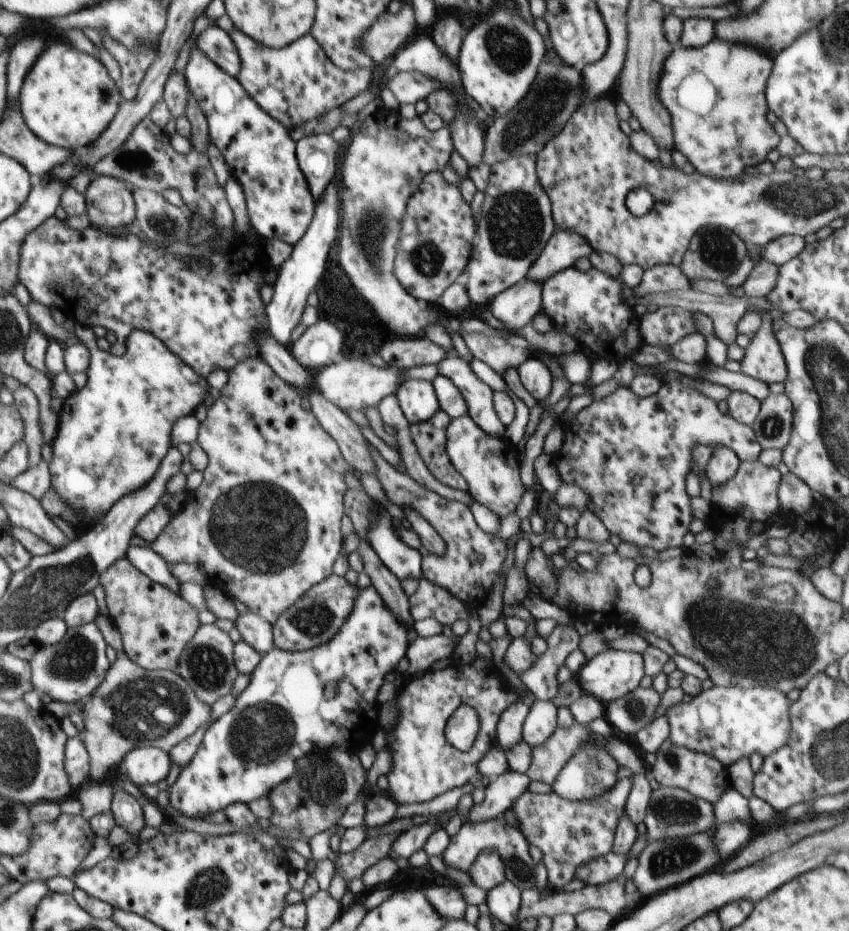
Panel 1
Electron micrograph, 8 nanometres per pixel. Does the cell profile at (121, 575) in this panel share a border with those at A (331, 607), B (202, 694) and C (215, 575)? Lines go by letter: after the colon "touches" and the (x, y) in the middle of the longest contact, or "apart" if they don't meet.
A: apart
B: touches (184, 646)
C: apart

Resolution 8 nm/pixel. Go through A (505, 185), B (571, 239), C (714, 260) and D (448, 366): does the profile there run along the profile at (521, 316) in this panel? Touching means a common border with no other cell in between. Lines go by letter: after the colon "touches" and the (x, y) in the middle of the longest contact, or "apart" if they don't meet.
A: touches (505, 289)
B: touches (533, 281)
C: apart
D: apart

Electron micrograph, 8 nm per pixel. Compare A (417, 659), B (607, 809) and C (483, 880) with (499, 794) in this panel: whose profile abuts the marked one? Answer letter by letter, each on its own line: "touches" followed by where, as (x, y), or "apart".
A: apart
B: touches (517, 798)
C: apart

